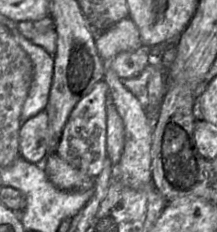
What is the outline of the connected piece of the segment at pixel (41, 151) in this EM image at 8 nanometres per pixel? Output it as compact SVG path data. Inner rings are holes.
M46 110L21 124L19 131L20 156L27 162L42 164L47 156L49 118Z

